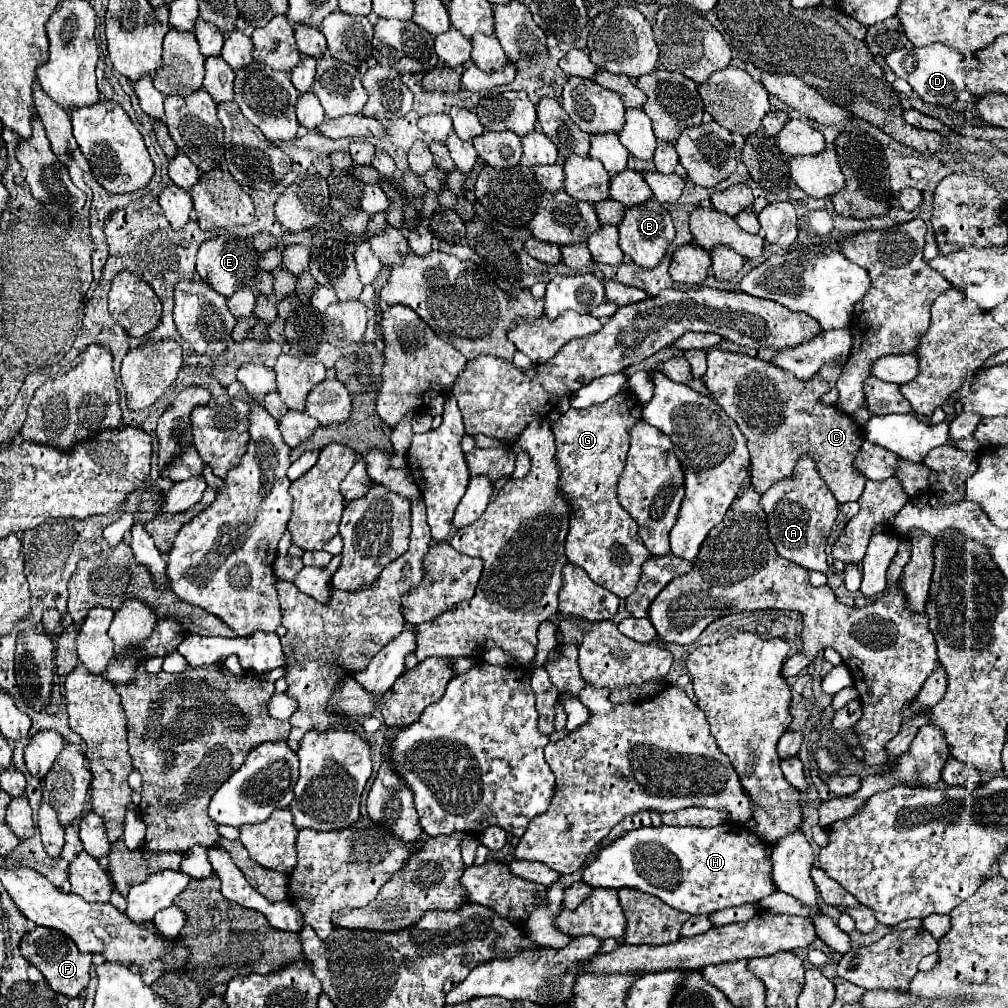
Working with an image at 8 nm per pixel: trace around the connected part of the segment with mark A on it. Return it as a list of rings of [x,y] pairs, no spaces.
[[[809,455],[801,457],[795,471],[797,473],[791,479],[777,483],[767,493],[763,493],[761,505],[763,505],[763,509],[767,513],[767,521],[769,521],[769,537],[781,557],[785,557],[809,571],[825,573],[827,585],[835,591],[843,581],[841,577],[830,571],[825,549],[827,549],[829,531],[837,519],[839,505],[837,505],[833,493],[829,493],[829,489],[825,487],[825,481],[821,481],[821,477],[815,469],[815,463]]]

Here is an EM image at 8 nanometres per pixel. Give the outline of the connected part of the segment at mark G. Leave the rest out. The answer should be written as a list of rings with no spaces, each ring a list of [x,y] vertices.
[[[623,391],[601,405],[591,405],[587,409],[569,409],[563,413],[553,425],[553,435],[557,439],[557,465],[561,467],[561,491],[571,501],[571,529],[565,543],[567,563],[579,565],[587,571],[593,583],[609,589],[619,599],[625,599],[637,587],[637,579],[641,577],[641,567],[649,557],[641,537],[637,535],[639,525],[633,517],[619,505],[617,501],[617,481],[625,467],[625,457],[629,449],[629,431],[633,423],[641,419],[641,403],[631,391]]]

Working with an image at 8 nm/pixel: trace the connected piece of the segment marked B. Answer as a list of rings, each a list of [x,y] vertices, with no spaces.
[[[657,199],[625,209],[625,217],[619,223],[619,247],[637,265],[645,269],[653,269],[665,257],[673,239],[675,239],[675,229],[671,223],[671,215]]]

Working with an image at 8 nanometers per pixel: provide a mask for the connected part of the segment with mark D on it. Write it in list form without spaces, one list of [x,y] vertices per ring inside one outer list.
[[[933,43],[925,47],[913,47],[913,49],[899,49],[893,51],[885,57],[887,65],[893,69],[893,73],[901,79],[905,79],[913,91],[927,103],[937,103],[937,105],[951,105],[961,91],[967,89],[967,61],[963,59],[961,53],[949,49],[947,45]]]

